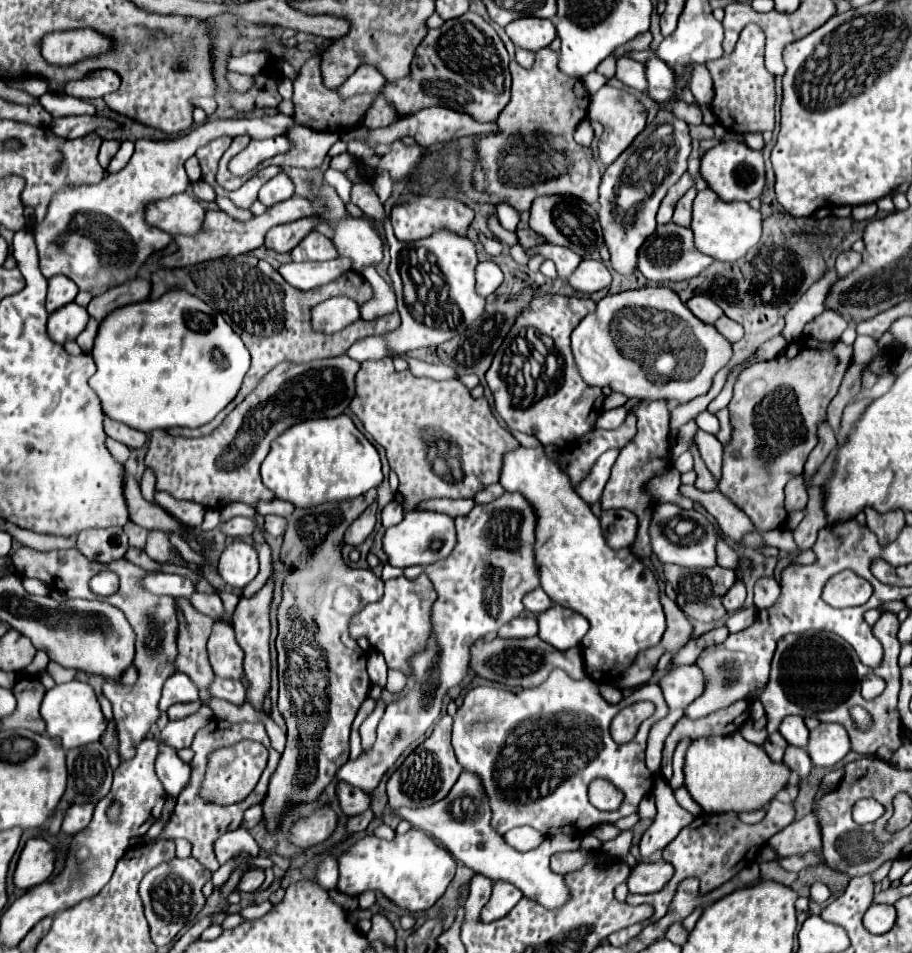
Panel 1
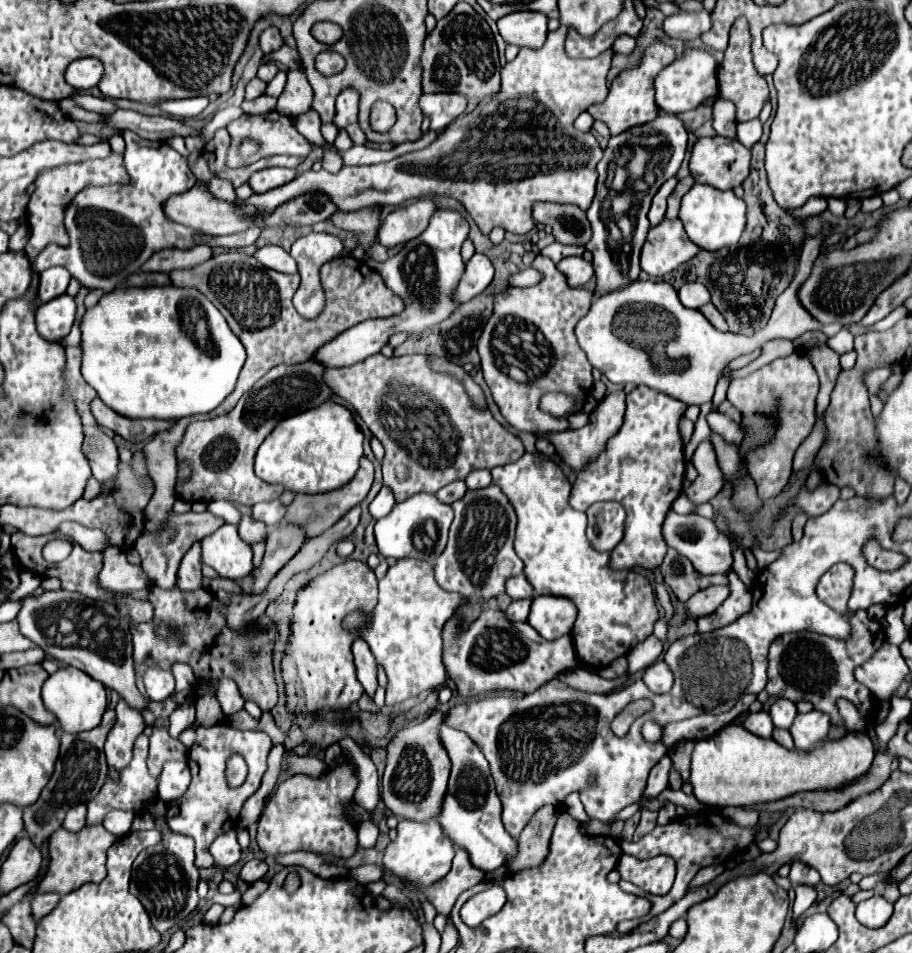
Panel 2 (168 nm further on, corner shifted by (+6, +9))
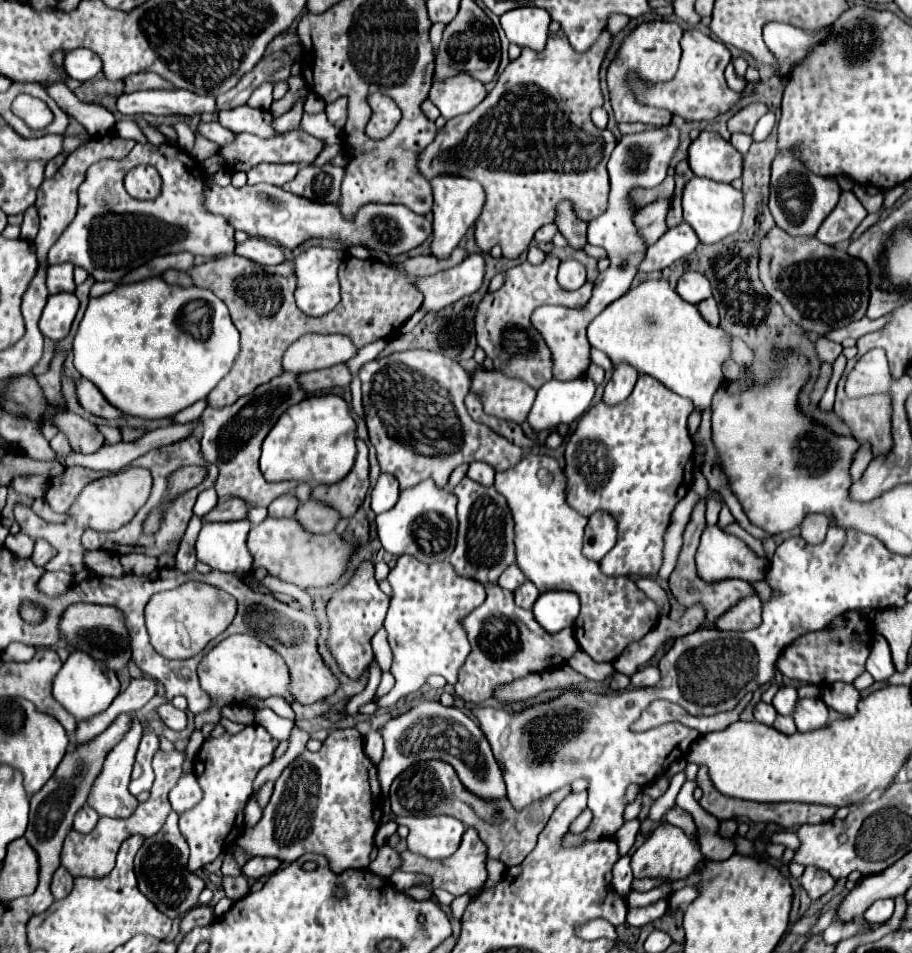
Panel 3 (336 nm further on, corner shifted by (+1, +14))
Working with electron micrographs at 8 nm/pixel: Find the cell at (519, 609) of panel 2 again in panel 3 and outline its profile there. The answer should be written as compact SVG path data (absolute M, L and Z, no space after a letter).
M527 580L527 582L525 582L519 590L515 590L513 594L515 594L515 604L517 604L517 606L521 606L521 608L525 608L525 610L531 610L533 604L535 604L535 600L537 600L537 596L539 596L539 590Z

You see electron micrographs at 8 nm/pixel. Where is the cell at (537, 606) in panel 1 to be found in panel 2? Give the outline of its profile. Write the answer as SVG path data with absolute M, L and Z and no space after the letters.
M520 573L520 575L510 577L506 581L506 595L510 595L512 599L526 599L526 597L532 597L534 595L534 589L528 583L528 579Z

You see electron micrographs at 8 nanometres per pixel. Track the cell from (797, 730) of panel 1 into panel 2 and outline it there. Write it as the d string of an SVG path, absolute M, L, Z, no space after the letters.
M778 697L778 699L774 699L774 703L770 705L770 711L768 711L768 713L770 713L770 717L772 717L772 721L774 721L776 727L788 729L788 727L792 725L794 717L796 717L796 705L794 705L790 699Z

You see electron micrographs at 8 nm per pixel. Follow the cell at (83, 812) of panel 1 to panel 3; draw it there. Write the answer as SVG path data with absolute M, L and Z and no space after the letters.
M83 806L81 812L77 812L77 816L75 816L73 830L77 830L77 832L91 832L95 828L97 820L99 820L99 814L91 806Z

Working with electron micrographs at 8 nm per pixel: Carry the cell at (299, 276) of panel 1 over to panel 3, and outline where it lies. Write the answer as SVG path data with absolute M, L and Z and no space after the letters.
M249 238L243 244L237 244L235 254L245 256L261 266L271 266L271 264L283 264L287 258L283 250L277 244L271 244L269 240L263 238Z

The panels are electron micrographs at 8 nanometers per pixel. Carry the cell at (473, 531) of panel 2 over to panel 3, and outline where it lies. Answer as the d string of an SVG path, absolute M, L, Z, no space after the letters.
M463 478L453 490L457 496L457 546L449 558L457 576L473 578L481 584L489 584L489 570L505 570L515 562L515 524L505 496L501 496L495 486L481 486L469 478Z

